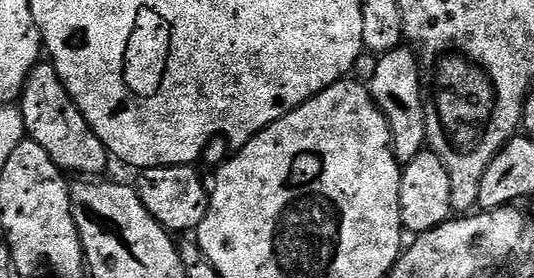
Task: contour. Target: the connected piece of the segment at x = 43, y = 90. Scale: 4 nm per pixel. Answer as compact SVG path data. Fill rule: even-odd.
M40 61L30 70L30 75L26 78L26 84L22 90L20 110L22 120L26 126L27 136L34 139L36 145L40 145L40 149L44 149L44 153L48 153L48 157L52 157L54 164L57 165L63 173L75 171L78 177L101 176L98 174L106 167L106 159L108 160L107 149L100 141L100 137L96 137L92 125L88 125L84 113L80 113L76 101L72 101L68 89L60 81L60 77L56 73L53 63Z

